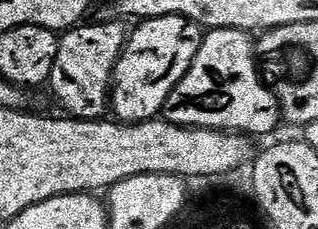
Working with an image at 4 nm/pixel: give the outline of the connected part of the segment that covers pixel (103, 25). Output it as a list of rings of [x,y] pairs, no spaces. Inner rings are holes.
[[[122,21],[99,22],[96,26],[80,24],[66,31],[59,39],[57,60],[53,64],[49,89],[64,106],[70,117],[80,120],[99,120],[109,110],[109,95],[115,77],[115,65],[127,45],[129,30]]]

